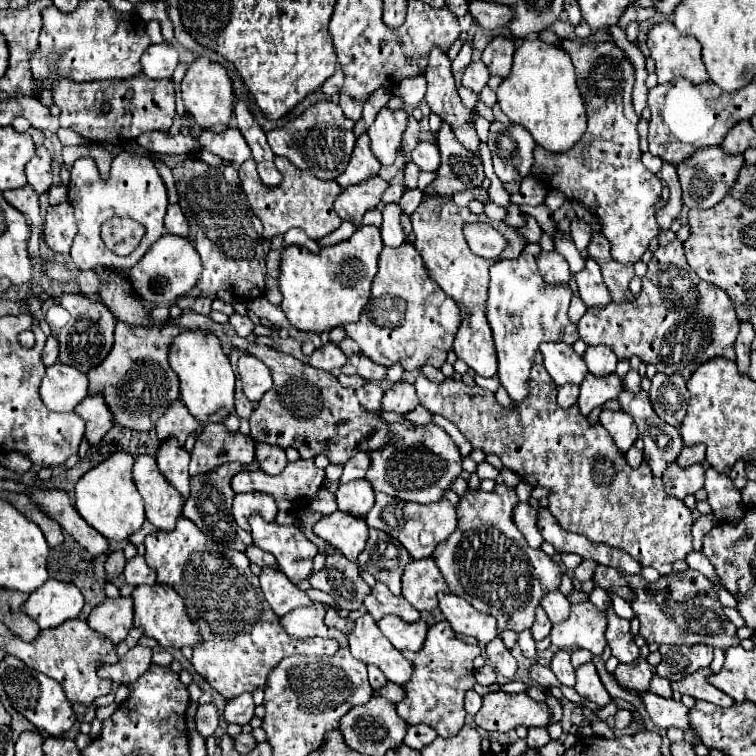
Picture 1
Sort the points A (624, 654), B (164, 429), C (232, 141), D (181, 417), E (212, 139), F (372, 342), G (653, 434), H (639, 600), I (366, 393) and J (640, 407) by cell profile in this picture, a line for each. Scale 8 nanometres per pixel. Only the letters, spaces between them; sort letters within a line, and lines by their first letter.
A
B D
C E
F
G J
H
I

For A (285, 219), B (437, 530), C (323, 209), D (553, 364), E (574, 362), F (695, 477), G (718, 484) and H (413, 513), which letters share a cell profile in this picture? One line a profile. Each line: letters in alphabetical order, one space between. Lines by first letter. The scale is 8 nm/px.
A C
B H
D E
F
G

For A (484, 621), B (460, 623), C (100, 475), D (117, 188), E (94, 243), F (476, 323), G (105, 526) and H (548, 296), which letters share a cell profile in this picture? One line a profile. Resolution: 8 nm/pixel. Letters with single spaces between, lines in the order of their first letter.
A B
C G
D E
F
H

